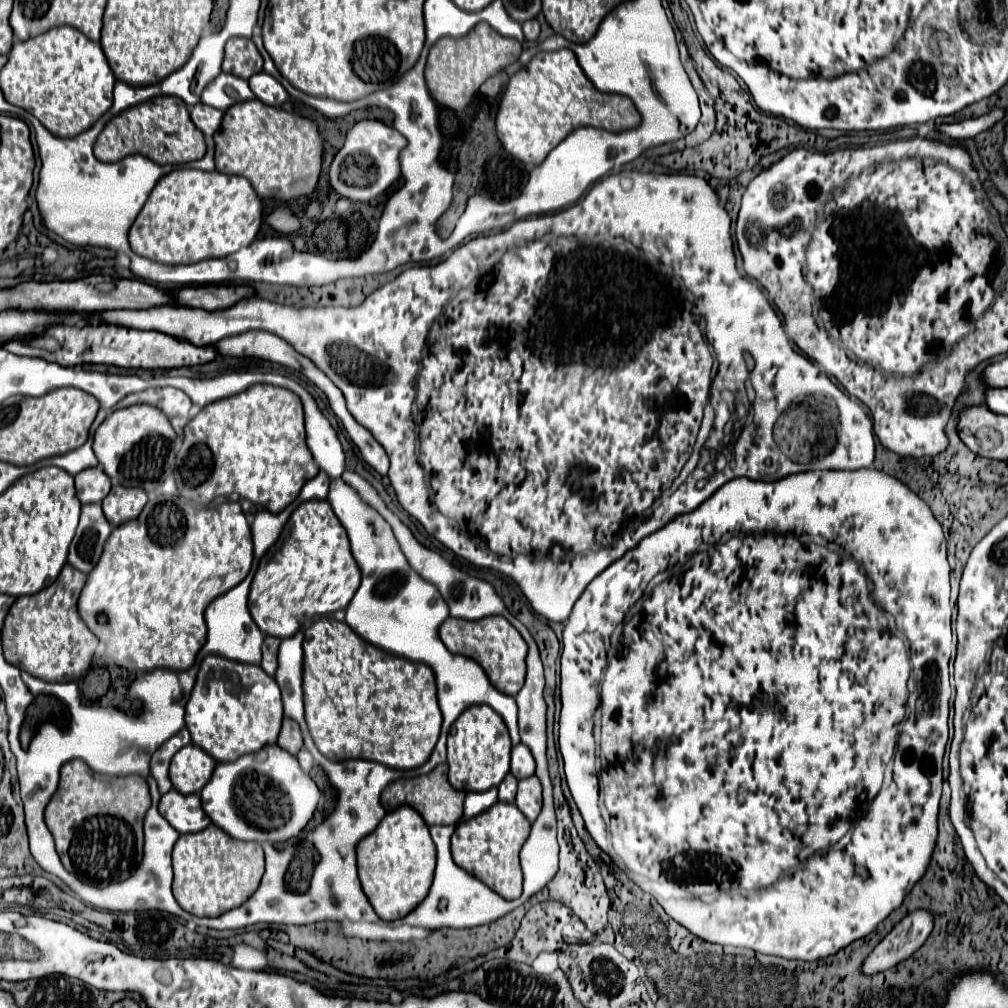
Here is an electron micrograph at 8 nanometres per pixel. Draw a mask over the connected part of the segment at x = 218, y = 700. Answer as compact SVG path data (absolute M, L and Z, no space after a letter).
M210 654L202 660L196 686L186 704L186 728L190 730L192 744L200 746L218 762L230 762L242 754L258 752L268 744L276 744L280 724L282 724L282 700L280 700L278 684L260 666L234 662L216 654Z

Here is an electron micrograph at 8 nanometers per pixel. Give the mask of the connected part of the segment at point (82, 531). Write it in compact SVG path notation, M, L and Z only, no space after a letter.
M84 504L78 530L70 544L68 562L76 566L80 572L88 574L96 566L110 532L112 532L112 524L108 524L102 506Z

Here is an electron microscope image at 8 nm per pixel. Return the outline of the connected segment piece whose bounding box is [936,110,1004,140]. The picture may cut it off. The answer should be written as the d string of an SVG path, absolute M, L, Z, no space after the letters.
M994 110L994 112L974 118L974 120L964 120L964 122L956 122L956 124L940 124L940 126L936 126L936 130L946 134L952 140L968 140L968 138L974 138L978 132L988 130L1002 116L1004 116L1002 110Z

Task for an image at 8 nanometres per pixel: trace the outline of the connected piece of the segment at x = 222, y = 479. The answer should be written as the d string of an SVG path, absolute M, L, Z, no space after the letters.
M256 384L244 390L244 394L234 394L232 398L222 398L212 406L204 406L188 426L184 426L184 442L176 456L176 466L178 492L186 500L206 506L216 496L240 494L240 498L246 498L270 512L284 510L300 494L300 488L318 474L318 466L304 440L300 398L292 390L272 384Z

